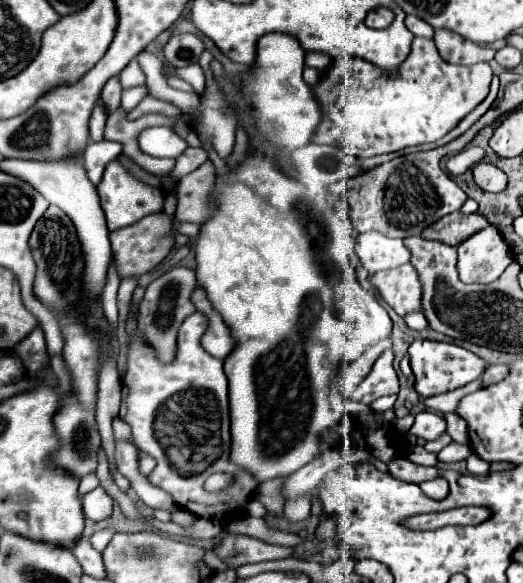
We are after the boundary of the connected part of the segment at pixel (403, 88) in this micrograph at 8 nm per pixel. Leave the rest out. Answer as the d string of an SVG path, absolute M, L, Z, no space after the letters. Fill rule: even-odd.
M415 38L409 56L393 74L361 58L337 58L321 82L313 86L323 108L323 122L313 142L339 146L347 154L361 158L435 142L487 98L491 80L493 70L487 62L473 66L449 64L439 56L433 40L427 38ZM347 76L363 82L357 86L357 92L341 86L341 80Z

